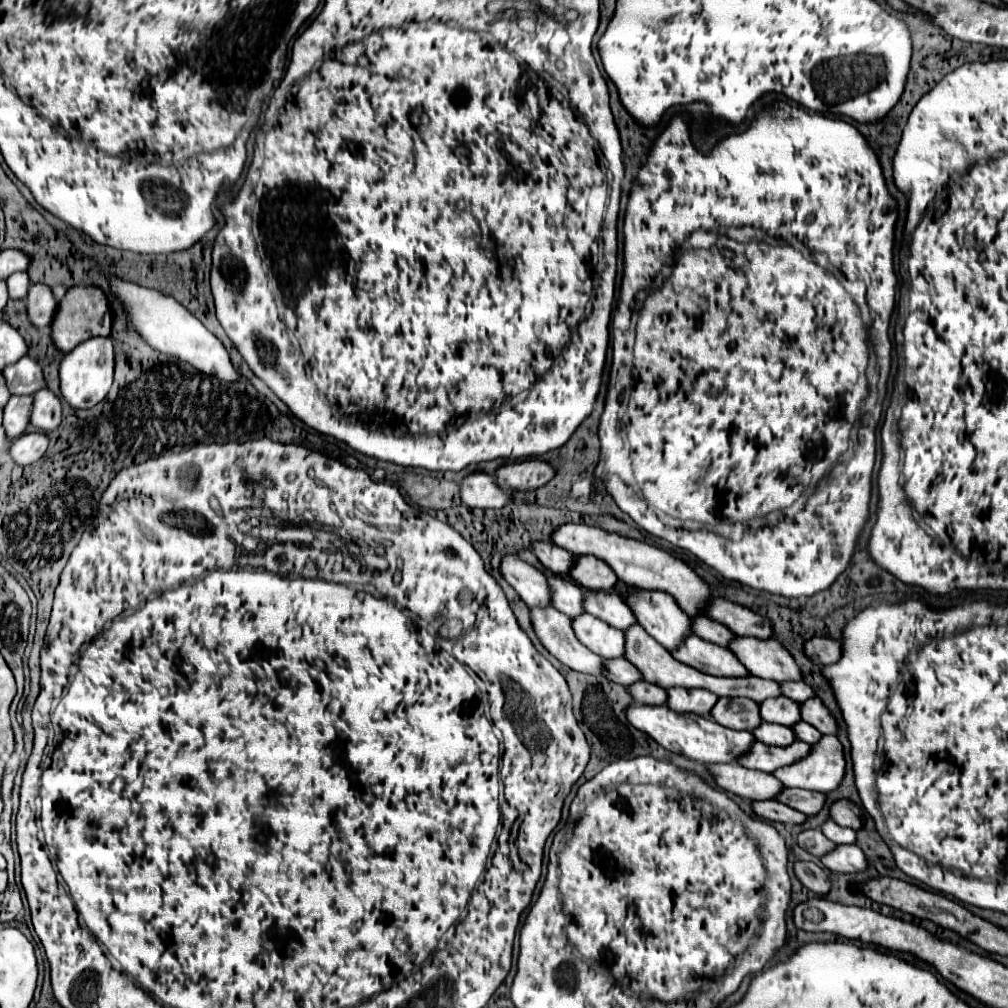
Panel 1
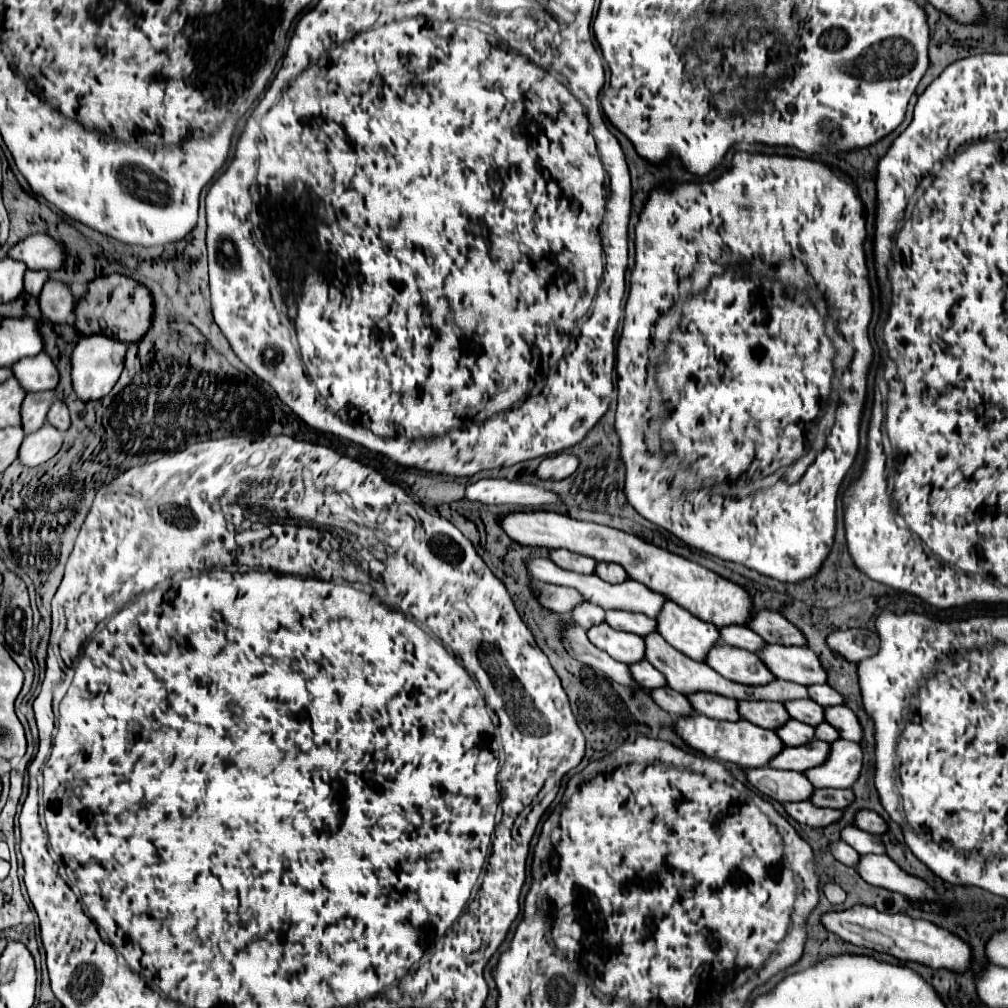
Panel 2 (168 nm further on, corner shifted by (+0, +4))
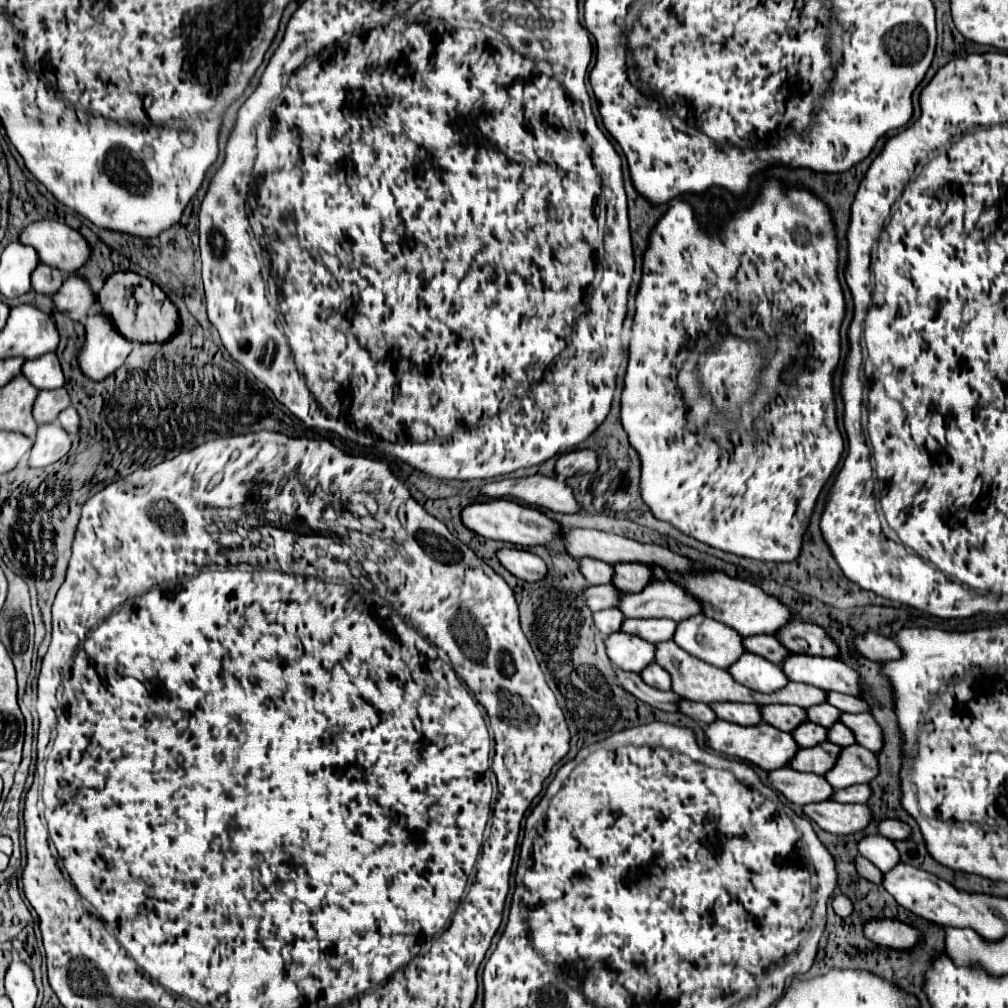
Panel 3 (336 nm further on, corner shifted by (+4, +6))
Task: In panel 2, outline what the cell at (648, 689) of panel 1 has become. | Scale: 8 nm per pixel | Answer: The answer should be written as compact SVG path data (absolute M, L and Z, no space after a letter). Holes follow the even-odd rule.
M656 687L650 691L650 697L654 697L654 703L658 703L658 707L662 707L666 713L674 715L674 717L682 717L682 715L692 715L692 707L686 699L686 695L670 689L670 687Z

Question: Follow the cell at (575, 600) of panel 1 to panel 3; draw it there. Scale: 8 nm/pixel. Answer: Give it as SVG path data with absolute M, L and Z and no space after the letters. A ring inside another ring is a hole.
M604 609L594 613L594 621L596 621L596 629L604 635L610 635L614 631L622 629L622 621L626 621L624 613L620 613L620 609Z

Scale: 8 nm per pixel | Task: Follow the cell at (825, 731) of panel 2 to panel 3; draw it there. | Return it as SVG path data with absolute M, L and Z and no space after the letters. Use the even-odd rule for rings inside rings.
M836 723L836 725L832 725L828 729L828 741L836 743L840 747L848 747L848 745L854 745L856 743L856 737L854 737L854 733L846 725Z

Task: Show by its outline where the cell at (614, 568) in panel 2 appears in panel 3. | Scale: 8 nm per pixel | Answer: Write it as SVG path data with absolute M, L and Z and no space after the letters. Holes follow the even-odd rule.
M624 563L624 565L614 565L614 585L624 591L624 593L640 593L650 581L654 581L654 573L648 565L640 563Z

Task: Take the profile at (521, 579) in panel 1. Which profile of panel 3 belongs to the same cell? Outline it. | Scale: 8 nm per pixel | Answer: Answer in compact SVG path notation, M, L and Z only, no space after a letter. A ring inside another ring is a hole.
M590 585L584 593L584 599L592 611L602 611L602 609L618 607L620 595L622 591L614 589L614 585Z

